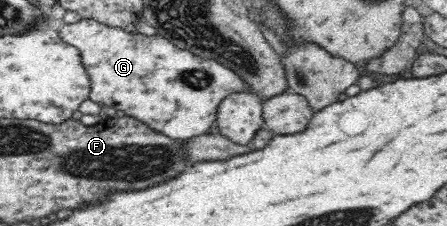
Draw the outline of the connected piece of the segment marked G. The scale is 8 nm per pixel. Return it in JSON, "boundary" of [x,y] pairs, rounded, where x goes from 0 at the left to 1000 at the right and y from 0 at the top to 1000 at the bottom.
{"boundary":[[[192,80],[143,106],[132,168],[177,226],[199,350],[197,434],[271,487],[378,615],[414,624],[463,588],[483,527],[490,456],[535,407],[570,412],[539,332],[481,265],[445,265],[394,208],[365,155],[291,146]]]}

